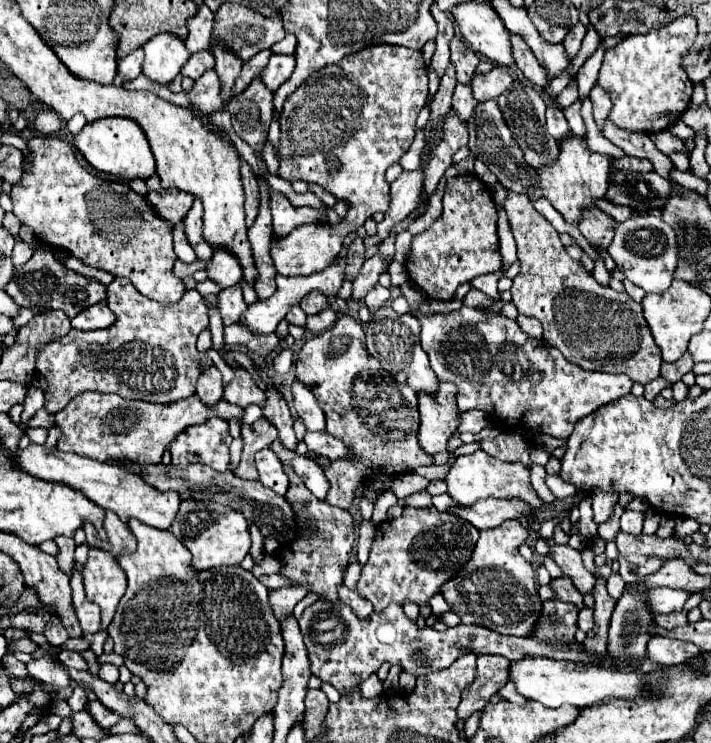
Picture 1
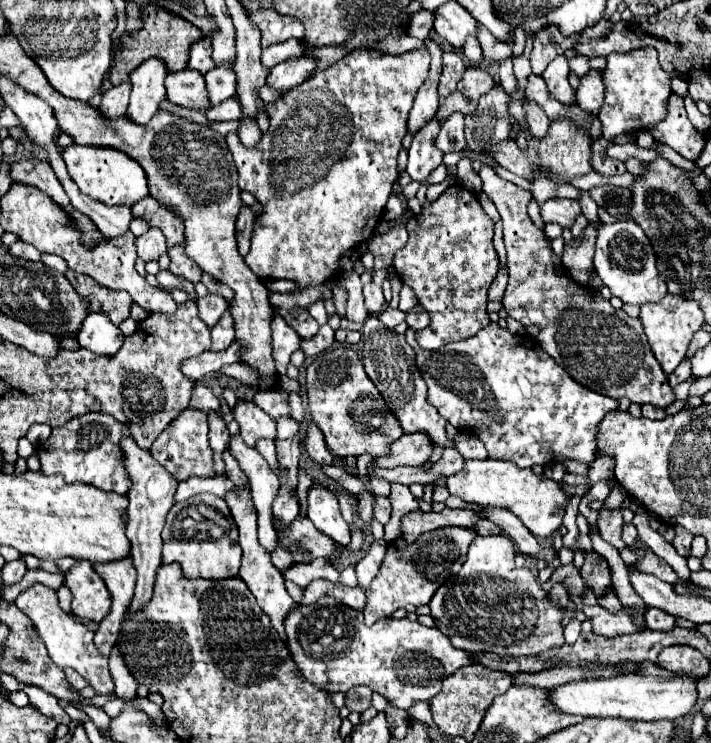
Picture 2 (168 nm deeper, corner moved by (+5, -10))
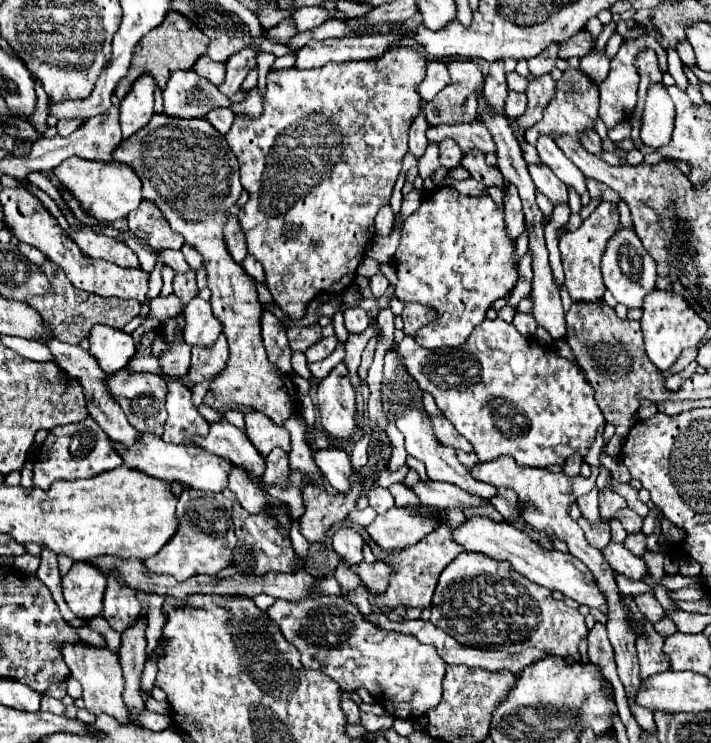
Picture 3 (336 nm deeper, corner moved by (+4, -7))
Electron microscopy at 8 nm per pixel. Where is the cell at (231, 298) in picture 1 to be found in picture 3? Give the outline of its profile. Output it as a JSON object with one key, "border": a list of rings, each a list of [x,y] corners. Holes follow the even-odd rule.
{"border":[[[222,335],[210,349],[192,347],[192,365],[188,375],[182,377],[182,385],[192,389],[194,385],[206,379],[214,379],[224,369],[226,359],[228,359],[228,349],[226,349],[226,339]]]}

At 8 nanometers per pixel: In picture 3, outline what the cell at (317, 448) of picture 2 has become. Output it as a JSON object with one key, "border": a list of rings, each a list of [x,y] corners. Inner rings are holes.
{"border":[[[320,449],[318,453],[314,453],[316,465],[320,467],[320,471],[326,475],[326,479],[330,481],[330,485],[338,491],[344,493],[351,488],[350,475],[352,475],[352,467],[350,457],[346,451],[342,449]]]}

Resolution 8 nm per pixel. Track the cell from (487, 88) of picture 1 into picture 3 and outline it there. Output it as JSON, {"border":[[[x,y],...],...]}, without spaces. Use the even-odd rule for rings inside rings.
{"border":[[[450,61],[448,73],[450,73],[450,83],[432,101],[428,101],[424,105],[424,115],[430,125],[470,123],[478,117],[478,105],[476,105],[474,97],[478,97],[478,89],[482,89],[482,81],[484,81],[480,67],[472,61]]]}

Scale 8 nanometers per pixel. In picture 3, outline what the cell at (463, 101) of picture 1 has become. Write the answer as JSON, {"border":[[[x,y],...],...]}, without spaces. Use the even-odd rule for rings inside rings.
{"border":[[[442,141],[440,143],[440,163],[446,167],[446,169],[456,169],[462,161],[462,151],[458,149],[456,141]]]}

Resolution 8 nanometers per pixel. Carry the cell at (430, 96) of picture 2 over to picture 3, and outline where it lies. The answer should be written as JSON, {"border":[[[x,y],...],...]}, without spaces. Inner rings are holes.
{"border":[[[422,113],[418,115],[418,119],[414,119],[412,127],[410,127],[410,153],[420,159],[422,153],[426,151],[426,129],[428,129],[428,121],[422,117]]]}

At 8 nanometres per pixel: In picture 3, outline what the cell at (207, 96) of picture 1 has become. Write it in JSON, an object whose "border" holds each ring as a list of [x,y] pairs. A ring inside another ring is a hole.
{"border":[[[246,47],[234,57],[230,57],[230,61],[226,61],[226,81],[218,87],[226,97],[232,97],[240,89],[248,71],[256,67],[256,57],[258,57],[258,49]]]}

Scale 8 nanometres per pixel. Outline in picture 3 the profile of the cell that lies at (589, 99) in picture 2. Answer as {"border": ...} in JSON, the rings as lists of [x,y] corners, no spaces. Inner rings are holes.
{"border":[[[590,49],[590,53],[586,57],[582,57],[582,71],[586,75],[590,75],[590,79],[594,83],[602,83],[608,73],[608,63],[610,63],[610,59],[604,55],[604,51]]]}

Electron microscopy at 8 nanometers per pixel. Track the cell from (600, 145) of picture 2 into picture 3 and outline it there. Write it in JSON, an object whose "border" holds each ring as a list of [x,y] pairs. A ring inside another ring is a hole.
{"border":[[[594,129],[584,131],[580,143],[582,143],[590,153],[594,153],[594,155],[600,155],[600,153],[602,153],[602,141],[600,141],[600,137],[598,137],[598,133],[596,133]]]}

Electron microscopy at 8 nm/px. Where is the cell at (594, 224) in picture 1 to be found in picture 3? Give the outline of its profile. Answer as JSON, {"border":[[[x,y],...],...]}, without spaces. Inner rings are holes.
{"border":[[[530,163],[528,171],[530,171],[530,177],[532,177],[536,189],[542,191],[552,203],[568,201],[566,185],[562,185],[562,181],[558,181],[558,177],[554,177],[554,173],[550,173],[550,169],[546,169],[546,165]]]}

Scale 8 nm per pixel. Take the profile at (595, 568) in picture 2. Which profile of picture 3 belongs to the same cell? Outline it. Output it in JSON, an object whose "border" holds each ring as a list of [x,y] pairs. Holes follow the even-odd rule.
{"border":[[[580,517],[578,525],[584,529],[586,539],[590,541],[590,545],[594,545],[596,549],[604,549],[610,543],[610,521],[590,523],[584,517]]]}

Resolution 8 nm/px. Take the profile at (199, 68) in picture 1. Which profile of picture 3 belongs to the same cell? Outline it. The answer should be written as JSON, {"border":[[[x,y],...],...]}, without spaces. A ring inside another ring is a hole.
{"border":[[[194,71],[174,73],[162,91],[162,97],[164,113],[180,119],[206,117],[214,107],[230,105],[230,99],[222,95],[216,85],[210,85],[210,81],[198,77]]]}

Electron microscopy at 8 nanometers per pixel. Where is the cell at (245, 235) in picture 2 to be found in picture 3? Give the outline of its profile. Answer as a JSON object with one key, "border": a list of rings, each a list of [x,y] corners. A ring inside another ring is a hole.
{"border":[[[228,217],[226,219],[226,225],[224,225],[224,239],[226,239],[226,247],[228,247],[228,253],[234,261],[242,263],[242,259],[246,257],[246,241],[244,241],[244,235],[242,231],[238,229],[238,221],[236,217]]]}

